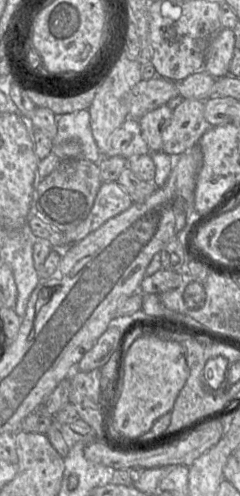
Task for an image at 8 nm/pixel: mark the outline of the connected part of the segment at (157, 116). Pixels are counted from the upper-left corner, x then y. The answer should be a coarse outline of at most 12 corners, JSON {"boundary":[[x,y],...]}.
{"boundary":[[162,105],[138,120],[150,152],[162,150],[172,112]]}

